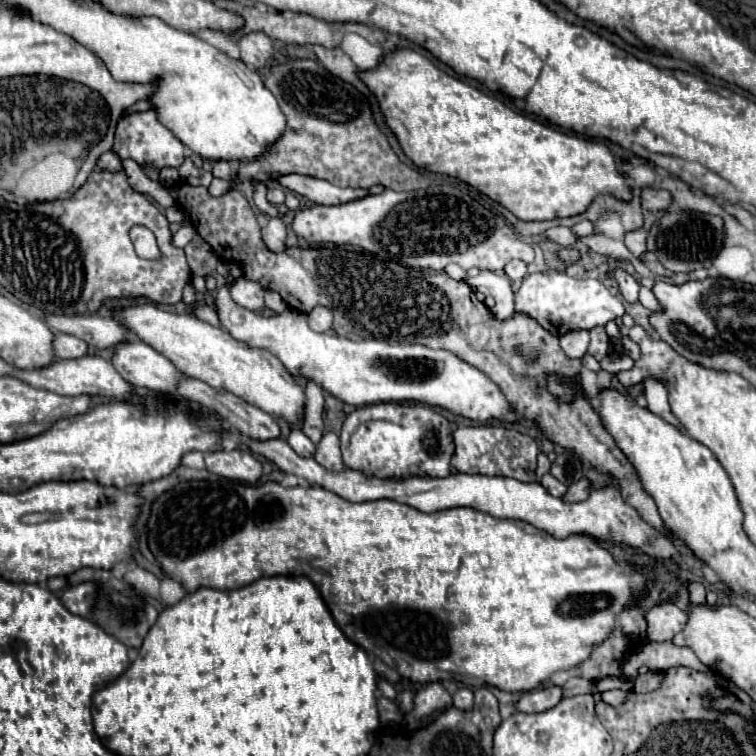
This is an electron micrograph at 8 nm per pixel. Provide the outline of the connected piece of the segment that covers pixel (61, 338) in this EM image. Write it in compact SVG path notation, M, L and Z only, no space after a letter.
M63 332L55 334L55 342L53 342L53 346L55 346L55 354L57 354L57 358L61 358L61 360L81 358L81 356L85 356L87 350L89 350L89 346L87 346L81 338L77 338L77 336L69 336L69 334L63 334Z

